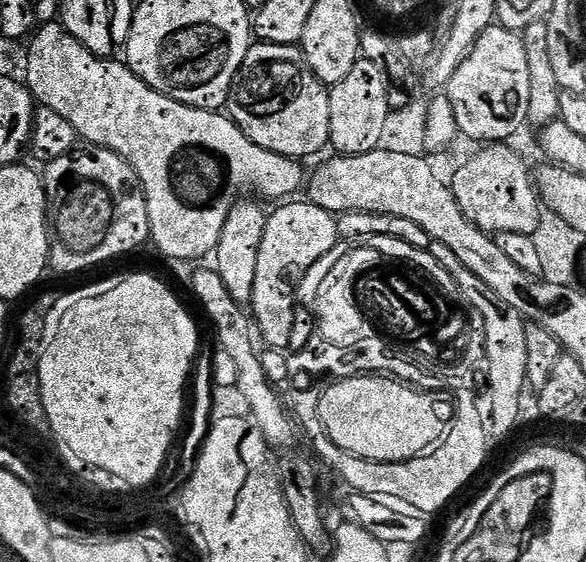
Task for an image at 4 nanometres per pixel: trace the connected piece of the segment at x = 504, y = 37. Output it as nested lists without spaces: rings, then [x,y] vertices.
[[[500,24],[486,28],[450,80],[447,95],[453,102],[458,128],[464,137],[474,138],[480,144],[501,144],[506,140],[513,140],[509,138],[515,137],[527,126],[531,104],[531,64],[524,37],[518,31],[508,30]]]

